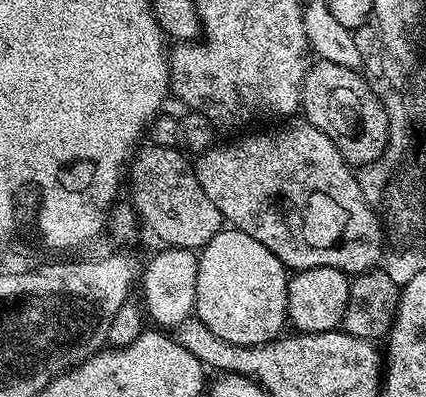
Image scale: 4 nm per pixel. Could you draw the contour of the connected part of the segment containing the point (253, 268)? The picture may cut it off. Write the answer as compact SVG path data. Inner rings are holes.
M222 229L198 251L195 318L230 345L271 343L286 327L289 278L282 261L261 241L235 229Z

